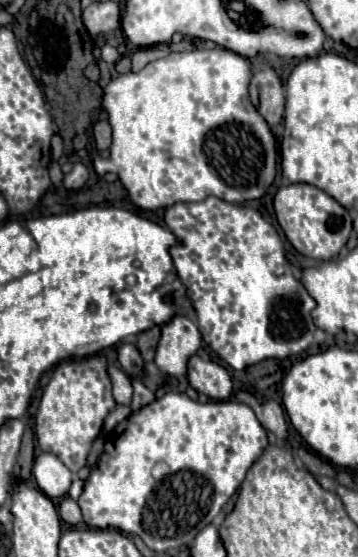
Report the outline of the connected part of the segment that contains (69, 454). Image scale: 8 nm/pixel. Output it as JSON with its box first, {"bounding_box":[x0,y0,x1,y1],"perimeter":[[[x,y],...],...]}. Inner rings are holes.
{"bounding_box":[35,356,117,472],"perimeter":[[[105,356],[61,362],[55,366],[49,384],[43,390],[35,420],[39,448],[43,452],[55,454],[71,472],[79,472],[85,466],[93,440],[99,436],[107,414],[117,406],[111,394],[113,384],[107,368],[109,362]]]}

